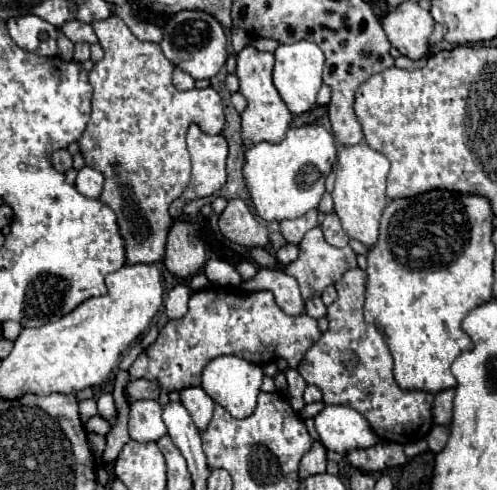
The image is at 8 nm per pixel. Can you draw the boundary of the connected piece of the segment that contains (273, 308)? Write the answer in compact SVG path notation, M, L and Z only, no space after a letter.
M209 288L193 292L189 312L163 326L159 338L133 362L129 376L131 380L153 380L163 390L173 392L185 386L199 386L205 364L223 354L239 356L259 366L273 362L275 358L285 358L291 368L297 368L303 354L319 340L319 336L321 330L317 328L315 318L307 314L287 316L267 290L245 296L239 292Z

